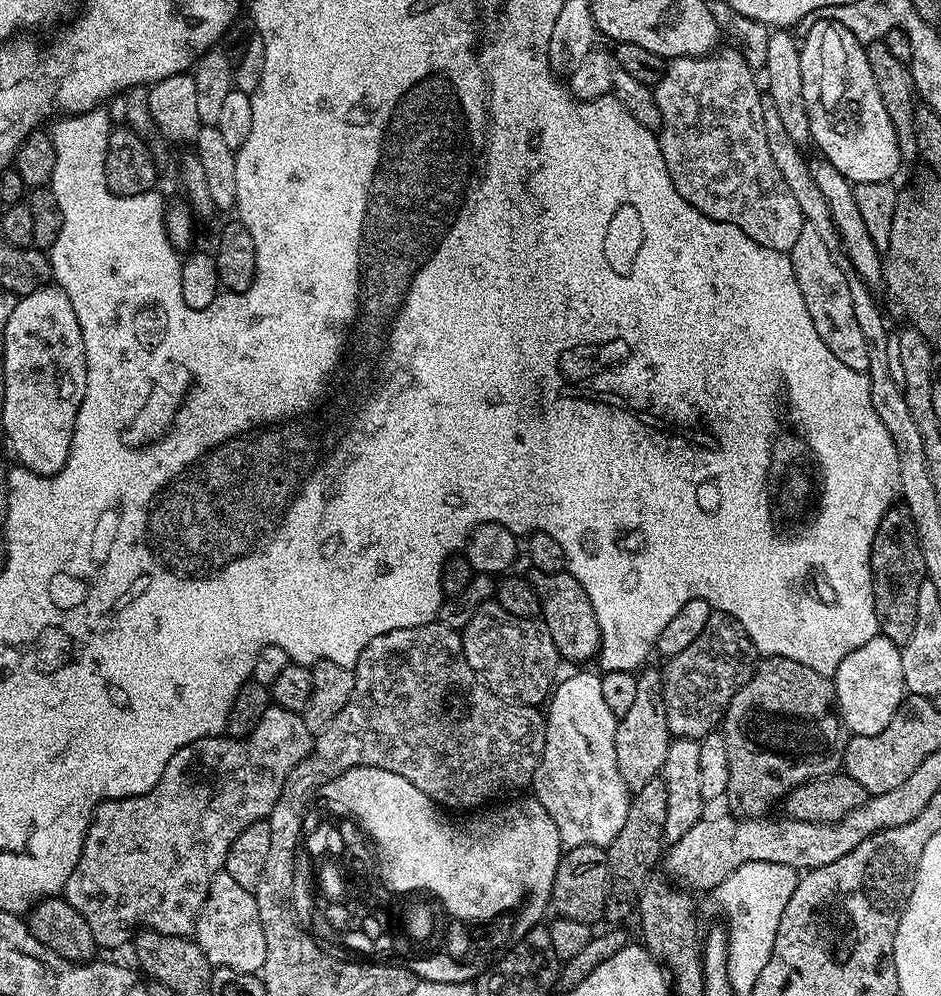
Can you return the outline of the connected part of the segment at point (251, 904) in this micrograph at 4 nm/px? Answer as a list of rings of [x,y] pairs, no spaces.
[[[223,870],[210,882],[206,902],[200,907],[194,939],[202,954],[217,968],[256,974],[266,962],[266,934],[262,930],[262,918],[258,918],[256,897],[249,889],[238,886]]]

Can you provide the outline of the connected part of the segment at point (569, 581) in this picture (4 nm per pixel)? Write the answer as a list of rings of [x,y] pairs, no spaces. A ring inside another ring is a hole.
[[[565,570],[562,572],[533,571],[530,583],[536,596],[540,599],[540,616],[542,623],[548,628],[550,638],[554,638],[554,646],[560,651],[561,657],[573,662],[588,660],[600,651],[600,631],[598,618],[594,614],[594,606],[576,581],[573,573]]]

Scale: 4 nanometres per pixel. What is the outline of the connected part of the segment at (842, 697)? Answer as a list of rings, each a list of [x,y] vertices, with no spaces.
[[[877,634],[866,642],[866,646],[858,646],[838,666],[834,677],[836,685],[836,707],[845,729],[852,736],[873,736],[882,734],[886,726],[890,726],[890,718],[900,708],[906,698],[904,679],[902,678],[901,645],[890,642],[890,638]]]

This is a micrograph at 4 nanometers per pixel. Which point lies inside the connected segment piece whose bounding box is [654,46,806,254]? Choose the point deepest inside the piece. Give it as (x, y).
(712, 137)

